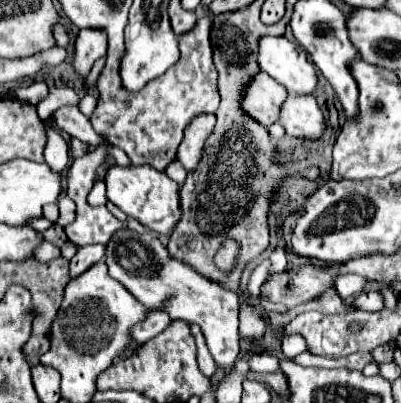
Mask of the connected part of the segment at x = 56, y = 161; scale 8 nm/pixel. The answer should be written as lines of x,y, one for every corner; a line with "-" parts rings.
48,118
45,121
47,127
47,144
45,145
45,163
51,167
51,171
59,173
65,169
67,161
69,161
69,145
65,143
65,139
52,129
52,119

